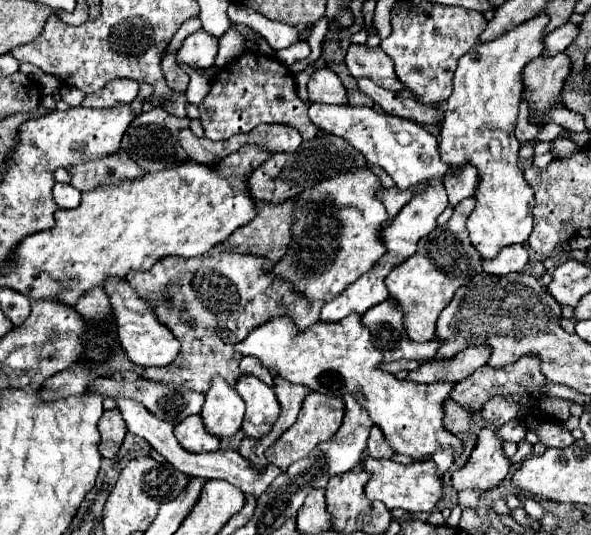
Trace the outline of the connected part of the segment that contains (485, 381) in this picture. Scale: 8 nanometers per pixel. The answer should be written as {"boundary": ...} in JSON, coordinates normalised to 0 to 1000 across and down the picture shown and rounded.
{"boundary":[[[885,667],[885,671],[878,671],[878,679],[868,679],[865,686],[851,686],[851,690],[831,690],[824,682],[810,686],[787,712],[773,716],[763,727],[763,738],[760,742],[770,753],[777,753],[780,761],[790,761],[797,772],[807,772],[807,768],[817,764],[817,757],[831,742],[838,742],[838,738],[858,738],[858,742],[865,742],[882,761],[878,764],[878,776],[875,776],[875,787],[882,794],[888,794],[892,806],[902,806],[922,836],[949,836],[953,839],[953,836],[966,832],[973,821],[963,809],[963,802],[953,798],[953,791],[939,791],[939,787],[922,787],[919,783],[919,772],[912,764],[912,750],[922,738],[919,735],[919,723],[922,723],[922,705],[912,693],[912,671],[909,667]]]}

